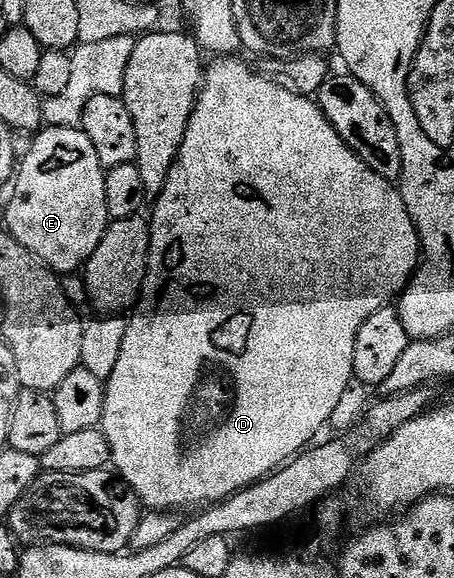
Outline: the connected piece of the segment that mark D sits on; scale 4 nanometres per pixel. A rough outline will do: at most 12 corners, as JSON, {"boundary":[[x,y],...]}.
{"boundary":[[205,71],[100,429],[147,511],[297,458],[410,285],[313,97]]}

